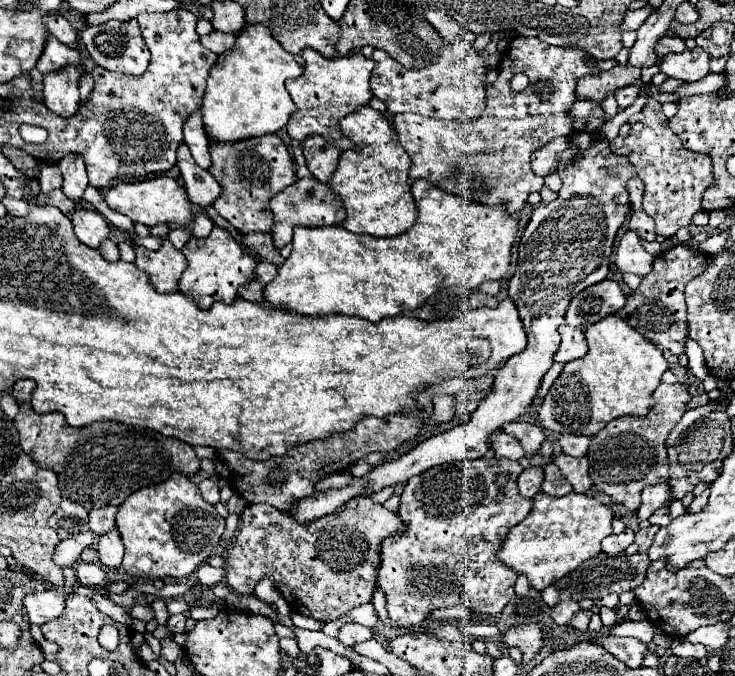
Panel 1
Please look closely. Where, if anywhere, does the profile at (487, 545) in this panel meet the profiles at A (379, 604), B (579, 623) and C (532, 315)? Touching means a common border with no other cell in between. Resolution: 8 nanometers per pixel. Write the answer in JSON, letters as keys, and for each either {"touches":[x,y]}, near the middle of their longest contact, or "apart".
{"A":{"touches":[385,605]},"B":"apart","C":{"touches":[442,464]}}

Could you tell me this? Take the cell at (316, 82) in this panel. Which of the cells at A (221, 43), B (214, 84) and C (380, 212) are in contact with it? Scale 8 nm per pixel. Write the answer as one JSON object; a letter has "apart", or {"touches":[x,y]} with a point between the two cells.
{"A":"apart","B":{"touches":[291,96]},"C":{"touches":[347,115]}}

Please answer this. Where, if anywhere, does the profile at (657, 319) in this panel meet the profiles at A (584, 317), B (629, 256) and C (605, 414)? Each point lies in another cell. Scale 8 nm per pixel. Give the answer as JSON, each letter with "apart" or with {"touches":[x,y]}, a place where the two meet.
{"A":{"touches":[622,306]},"B":{"touches":[651,267]},"C":{"touches":[639,332]}}

